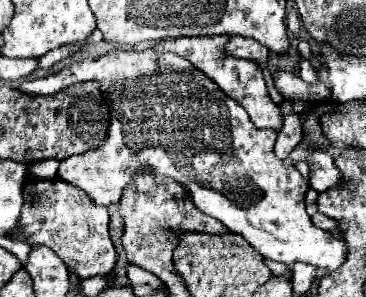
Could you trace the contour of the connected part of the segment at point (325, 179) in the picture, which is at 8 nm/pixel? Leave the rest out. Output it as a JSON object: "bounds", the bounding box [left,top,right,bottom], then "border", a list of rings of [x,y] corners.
{"bounds":[310,152,342,192],"border":[[[312,152],[310,156],[310,188],[316,192],[326,192],[328,188],[340,186],[342,174],[338,166],[334,164],[332,156],[326,156],[326,152]]]}

